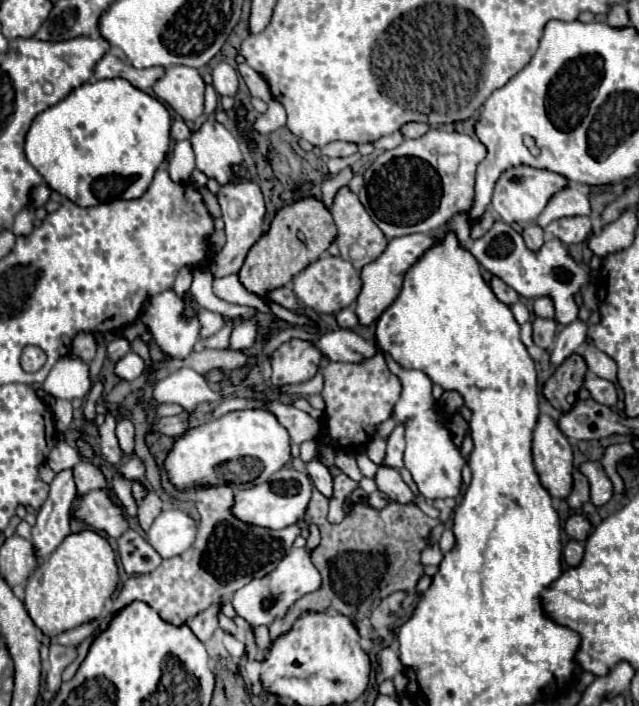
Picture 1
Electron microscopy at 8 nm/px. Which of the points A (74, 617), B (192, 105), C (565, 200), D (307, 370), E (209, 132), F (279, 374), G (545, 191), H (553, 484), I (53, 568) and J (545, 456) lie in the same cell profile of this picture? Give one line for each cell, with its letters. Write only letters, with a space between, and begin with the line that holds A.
A I
B
C
D F
E
G
H J

